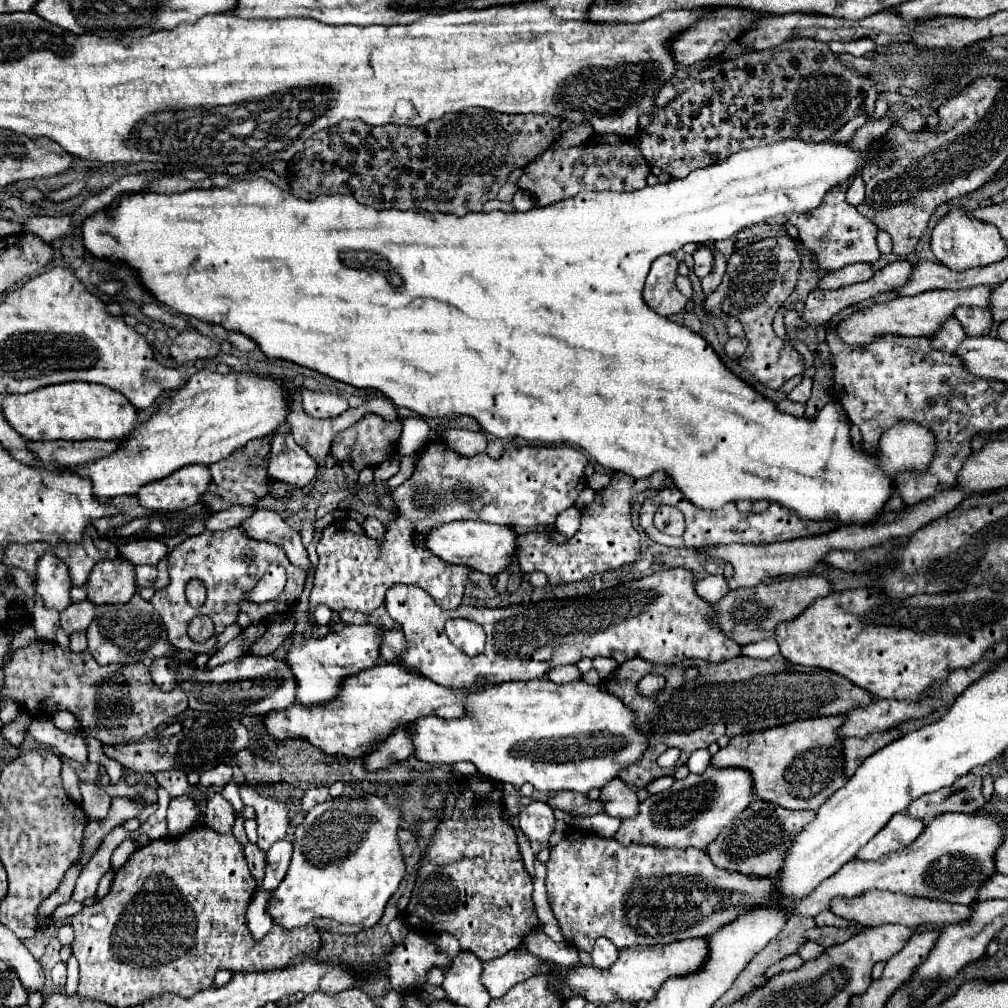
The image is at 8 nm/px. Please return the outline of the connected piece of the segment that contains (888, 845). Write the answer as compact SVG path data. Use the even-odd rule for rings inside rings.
M905 812L893 816L885 828L881 830L881 834L875 834L871 838L871 842L861 848L857 852L857 858L861 860L877 860L885 854L891 854L899 848L909 846L911 842L915 842L915 838L921 836L921 830L925 830L925 822L907 816Z

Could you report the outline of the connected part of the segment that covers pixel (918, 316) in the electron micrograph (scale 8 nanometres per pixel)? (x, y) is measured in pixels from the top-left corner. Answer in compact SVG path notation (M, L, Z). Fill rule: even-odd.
M975 286L967 290L929 290L915 296L899 296L891 302L873 304L871 308L859 310L851 314L841 326L839 336L851 344L851 346L865 346L875 336L883 334L897 334L897 336L933 336L933 332L939 332L945 320L949 320L957 306L973 306L989 310L989 294L993 290L989 286Z

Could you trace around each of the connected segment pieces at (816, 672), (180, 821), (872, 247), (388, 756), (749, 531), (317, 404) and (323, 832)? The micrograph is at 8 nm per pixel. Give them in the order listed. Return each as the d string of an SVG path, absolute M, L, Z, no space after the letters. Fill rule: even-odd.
M781 654L769 660L737 656L721 664L693 658L691 666L697 666L701 674L697 680L685 682L685 662L665 666L645 662L643 658L631 658L617 666L617 670L605 680L607 690L619 696L623 704L637 714L637 724L649 734L651 742L643 758L619 774L619 778L629 786L647 788L657 778L657 772L665 774L665 770L657 766L657 758L667 748L675 746L681 750L677 762L679 768L687 764L691 752L707 748L711 742L717 742L723 734L737 736L745 732L759 732L765 728L789 724L795 720L847 714L855 706L869 706L869 702L875 702L873 694L867 694L867 690L861 690L845 676L833 674L831 670L795 666ZM649 672L657 672L667 678L667 688L655 700L647 700L637 692L637 680Z
M179 796L171 798L167 808L167 824L169 824L169 836L179 836L191 826L195 826L197 818L201 816L199 802L193 796Z
M847 184L827 194L823 204L811 214L789 214L787 216L787 220L793 226L797 226L799 240L805 246L805 250L811 254L813 270L819 276L823 276L829 270L837 270L837 268L857 262L874 263L881 256L875 244L877 226L871 220L863 218L855 210L855 206L849 206L845 202L845 190L847 190Z
M403 726L401 730L395 730L385 742L381 742L371 754L365 756L365 766L367 770L379 770L387 768L391 762L405 760L413 754L413 740L411 740L411 730Z
M671 484L667 490L663 490L661 494L645 500L645 504L641 506L641 526L645 528L645 532L651 536L651 540L665 544L665 546L673 546L673 548L695 548L701 550L705 546L727 546L727 544L735 544L735 542L743 542L743 544L771 544L771 542L785 542L785 540L795 540L801 536L813 536L813 534L823 534L823 524L833 524L833 522L807 522L797 518L797 514L793 514L791 510L785 510L777 504L771 504L763 514L741 514L735 504L725 504L721 510L717 512L709 512L709 510L701 510L697 506L693 506L687 498L683 498L683 494ZM659 506L675 506L683 512L685 516L685 534L683 536L667 536L663 532L659 532L653 524L653 514Z
M309 390L303 396L303 406L305 406L305 414L313 418L323 418L323 420L337 418L349 408L347 400L337 394L321 394L321 392L309 392Z
M377 794L359 798L339 796L311 808L293 834L293 858L283 882L271 892L269 914L285 928L313 924L319 930L355 934L375 926L385 910L385 904L399 888L405 876L405 858L399 846L399 830L403 824L401 808L389 804Z

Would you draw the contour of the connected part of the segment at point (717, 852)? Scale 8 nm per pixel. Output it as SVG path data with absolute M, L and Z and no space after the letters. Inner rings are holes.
M753 800L749 808L745 808L743 814L737 816L725 830L721 830L717 840L707 846L707 854L715 866L725 870L737 870L747 876L777 874L777 870L781 870L781 862L785 860L785 850L789 850L793 838L809 822L813 822L813 818L813 810L787 810L775 802Z

